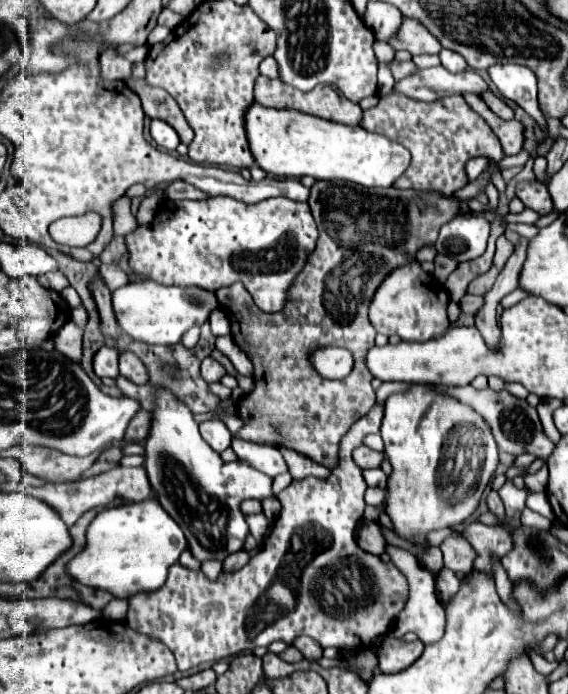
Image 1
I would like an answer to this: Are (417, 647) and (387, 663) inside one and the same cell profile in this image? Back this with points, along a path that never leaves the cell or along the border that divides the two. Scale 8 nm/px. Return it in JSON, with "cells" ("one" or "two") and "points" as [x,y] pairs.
{"cells":"one","points":[[400,653]]}

